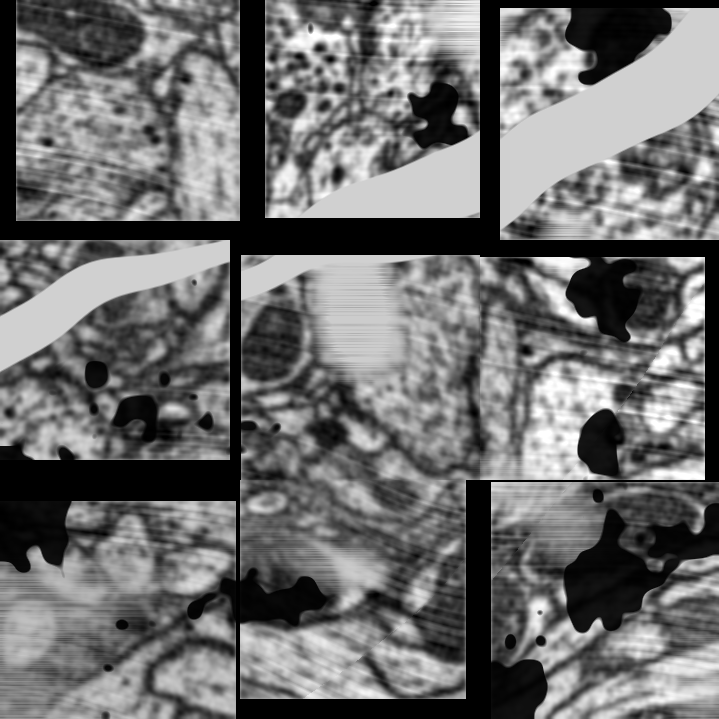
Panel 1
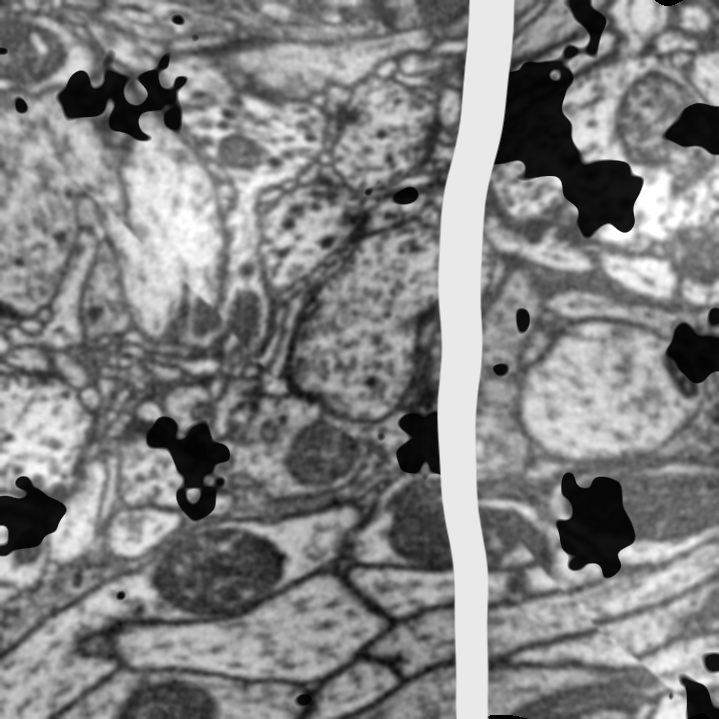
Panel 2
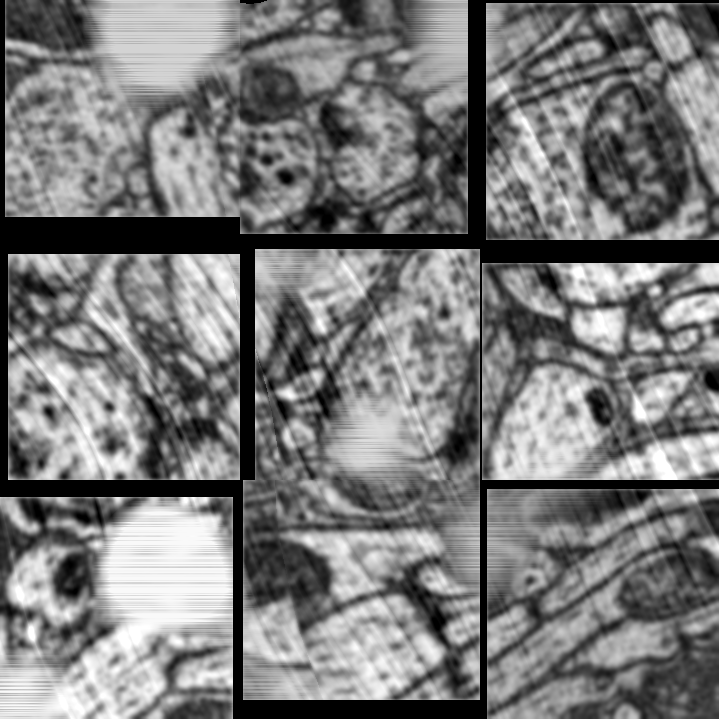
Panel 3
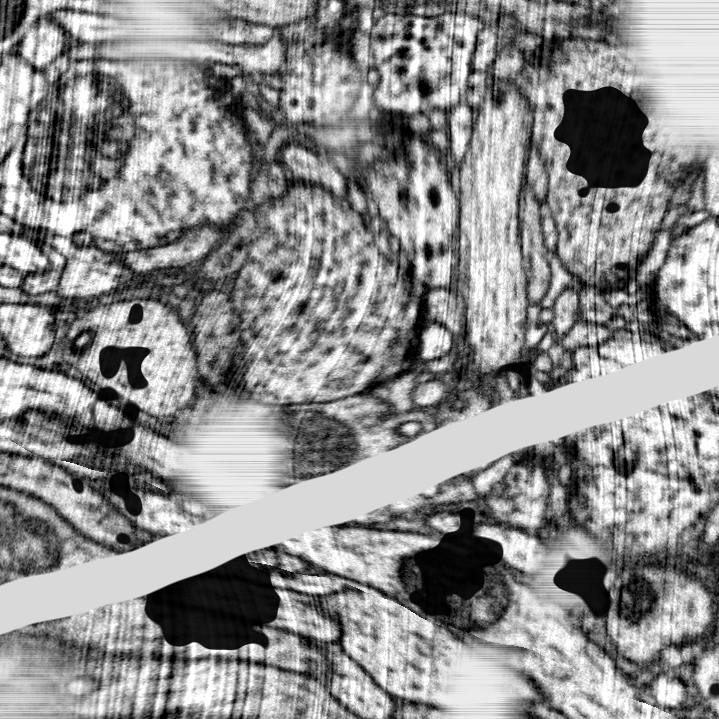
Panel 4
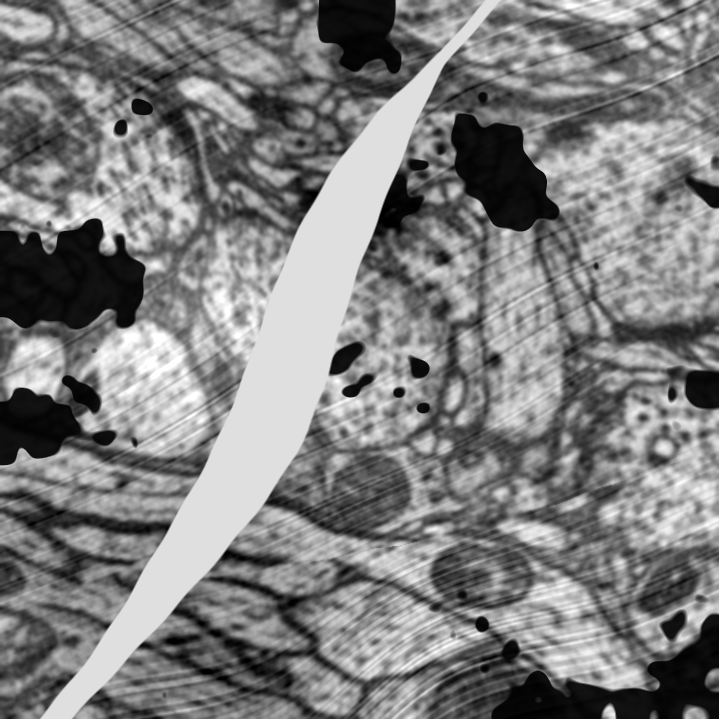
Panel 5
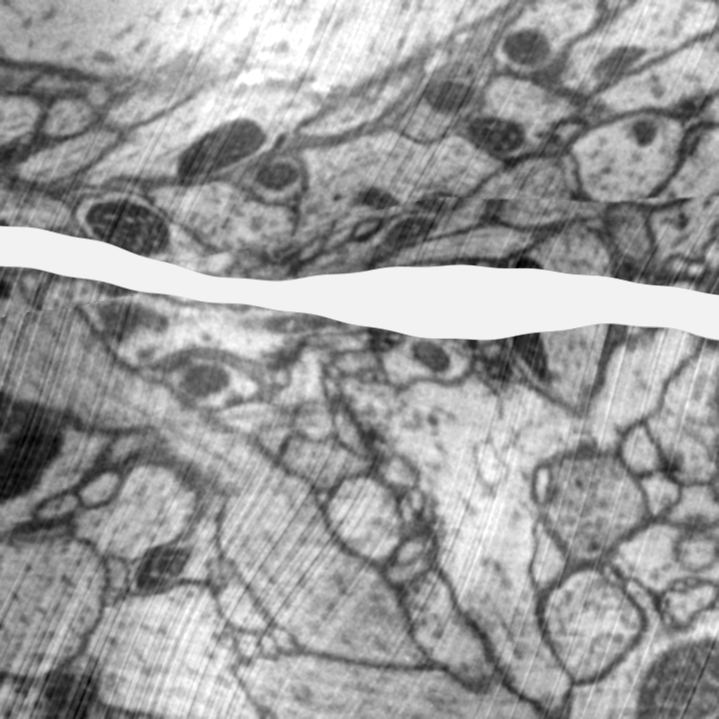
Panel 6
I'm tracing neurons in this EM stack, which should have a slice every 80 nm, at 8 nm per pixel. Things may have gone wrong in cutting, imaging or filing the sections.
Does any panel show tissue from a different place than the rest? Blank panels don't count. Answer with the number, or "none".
6

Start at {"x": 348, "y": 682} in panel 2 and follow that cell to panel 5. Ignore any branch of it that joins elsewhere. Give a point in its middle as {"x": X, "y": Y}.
{"x": 322, "y": 689}

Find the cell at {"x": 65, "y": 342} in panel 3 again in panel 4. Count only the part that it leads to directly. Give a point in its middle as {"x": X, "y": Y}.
{"x": 585, "y": 334}

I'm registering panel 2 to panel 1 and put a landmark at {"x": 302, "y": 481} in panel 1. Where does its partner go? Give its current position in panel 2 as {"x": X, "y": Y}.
{"x": 242, "y": 481}

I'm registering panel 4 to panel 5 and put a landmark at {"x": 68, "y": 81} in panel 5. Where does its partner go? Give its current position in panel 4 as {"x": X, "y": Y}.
{"x": 124, "y": 78}

